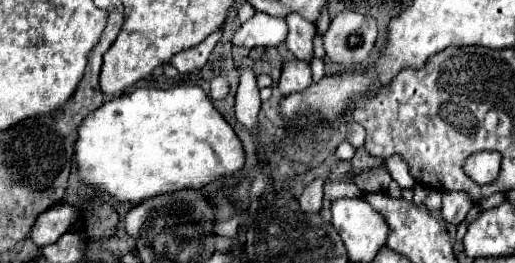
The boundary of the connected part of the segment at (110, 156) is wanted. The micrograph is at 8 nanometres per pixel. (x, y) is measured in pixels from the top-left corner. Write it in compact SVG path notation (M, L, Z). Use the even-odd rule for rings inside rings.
M199 85L135 89L129 95L121 95L103 103L81 123L75 157L79 161L79 175L85 183L99 191L107 191L113 201L127 201L133 205L163 193L203 189L221 177L241 171L245 165L245 149L237 133L215 109L209 95Z

